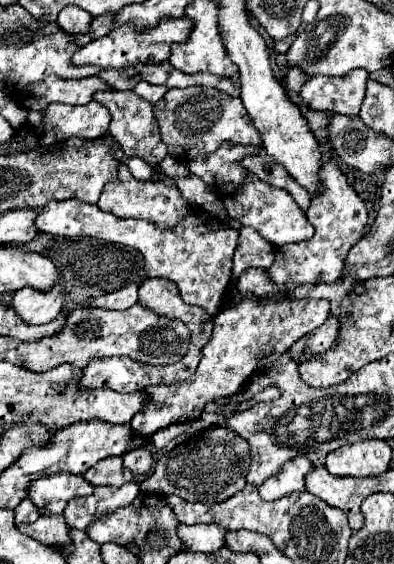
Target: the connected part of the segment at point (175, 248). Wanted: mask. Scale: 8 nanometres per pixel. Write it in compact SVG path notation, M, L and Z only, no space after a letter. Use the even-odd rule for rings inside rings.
M80 199L50 201L36 217L36 227L44 233L62 237L92 237L110 243L122 243L138 249L146 259L146 275L156 279L168 279L178 285L180 297L188 305L206 309L212 317L220 309L222 295L232 277L232 257L238 249L238 231L222 223L210 213L192 213L180 227L172 231L160 231L154 223L140 219L120 219L116 215L100 211L98 205L80 203Z

